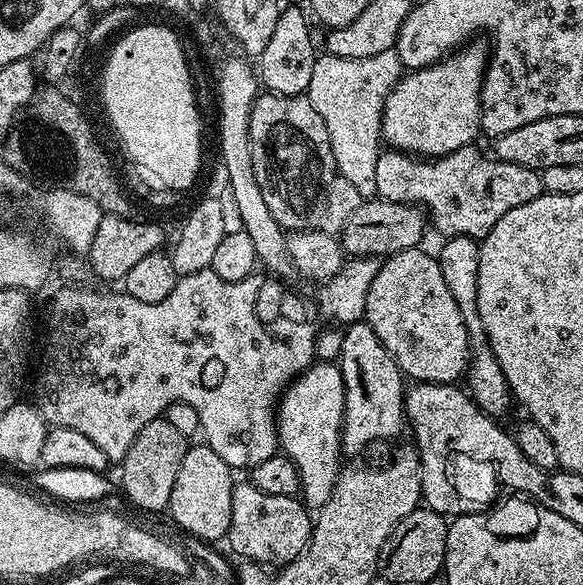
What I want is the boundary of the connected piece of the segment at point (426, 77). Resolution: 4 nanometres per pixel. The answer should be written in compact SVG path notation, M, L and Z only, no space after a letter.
M467 42L462 45L461 50L452 51L450 54L443 57L437 64L430 64L424 68L416 68L408 71L406 74L399 77L397 83L391 87L391 93L387 96L387 101L383 107L383 130L381 140L388 149L399 152L406 152L416 158L438 158L449 155L453 150L461 150L466 144L475 144L480 135L479 127L479 95L481 94L481 86L483 85L483 73L487 71L487 61L489 59L488 49L482 48L479 44L471 44L475 42Z

